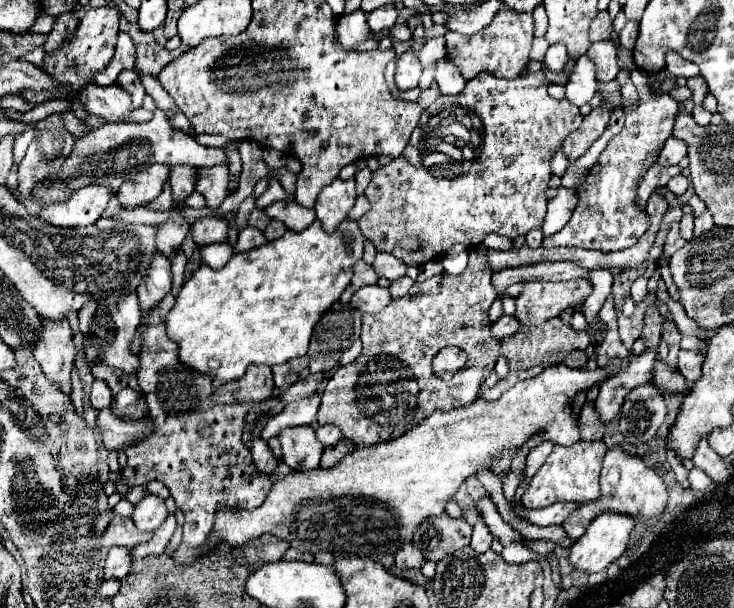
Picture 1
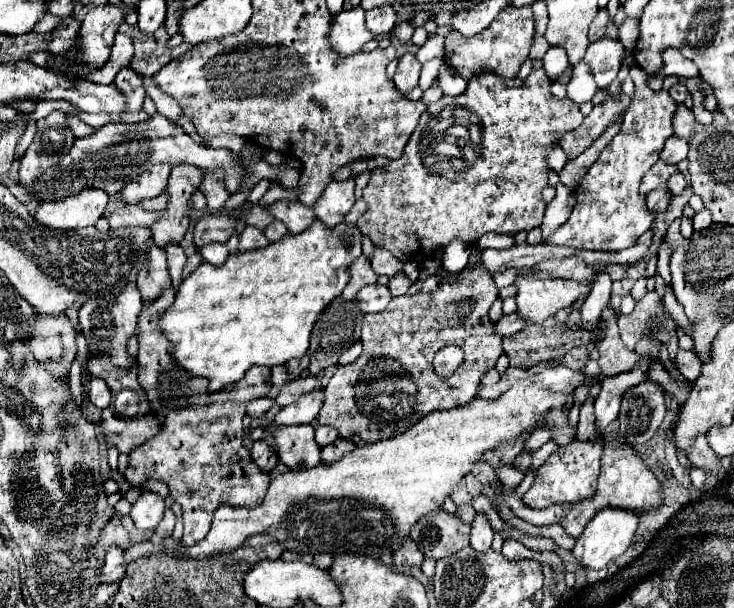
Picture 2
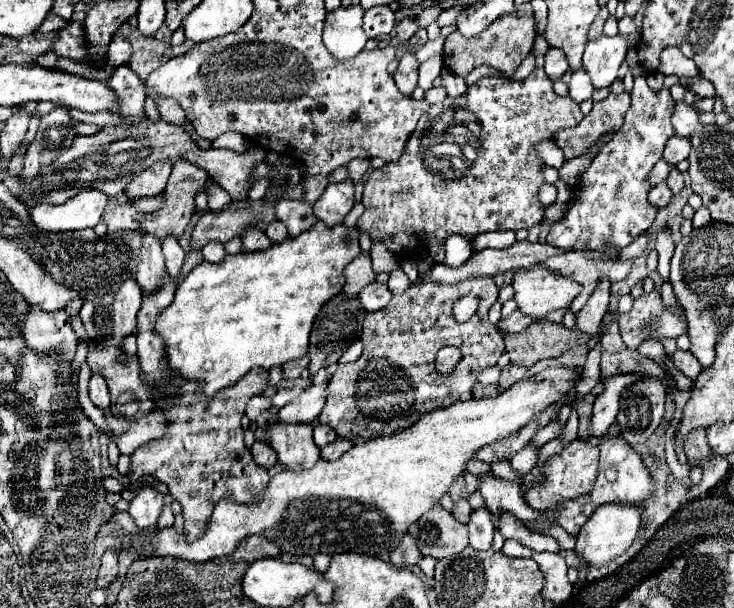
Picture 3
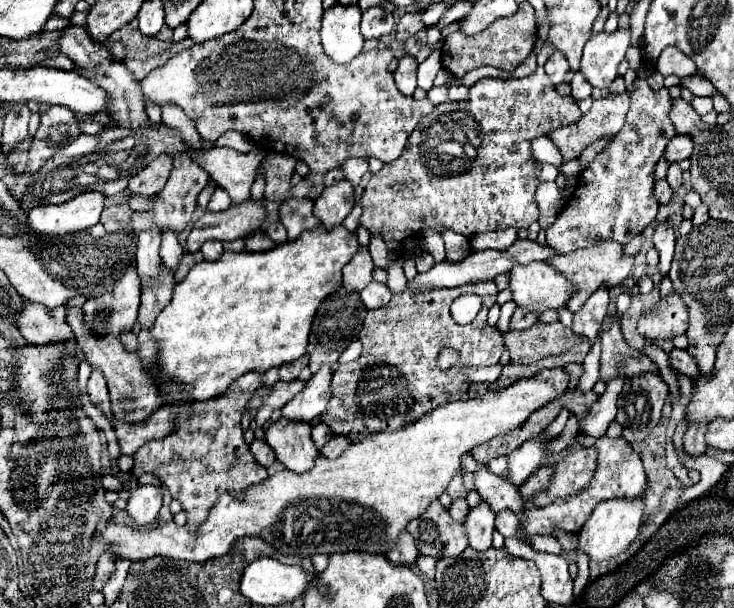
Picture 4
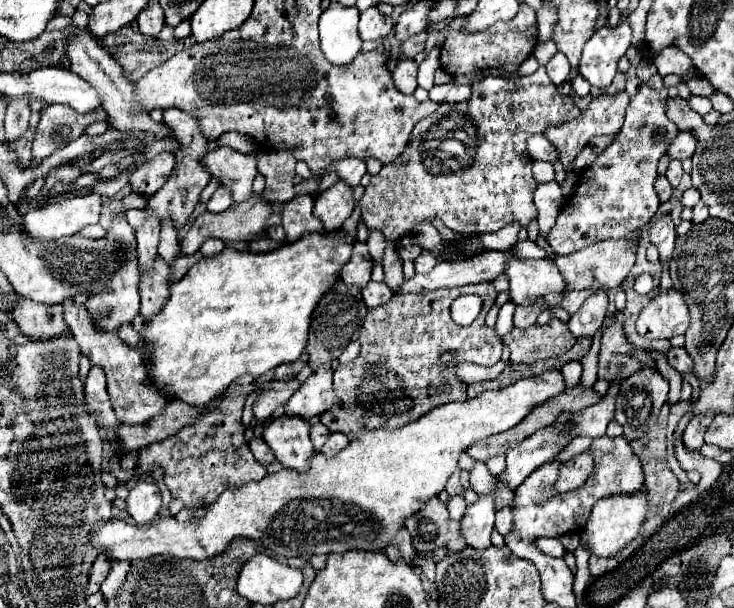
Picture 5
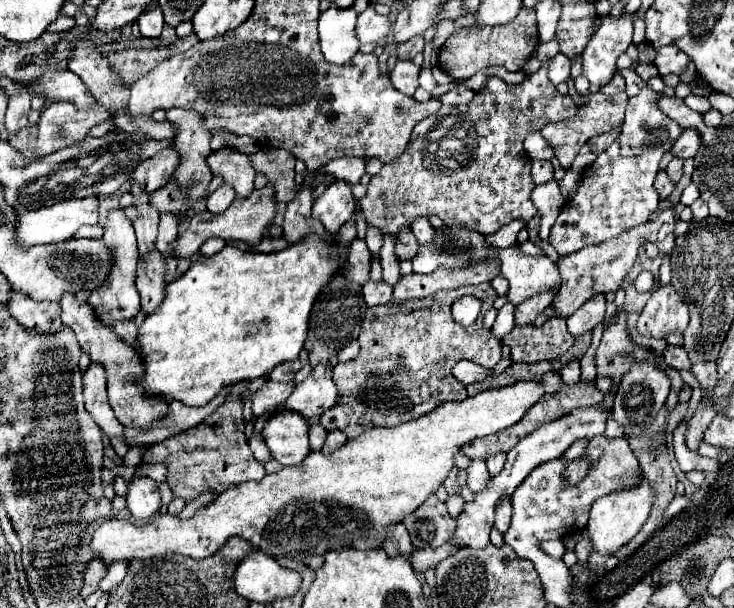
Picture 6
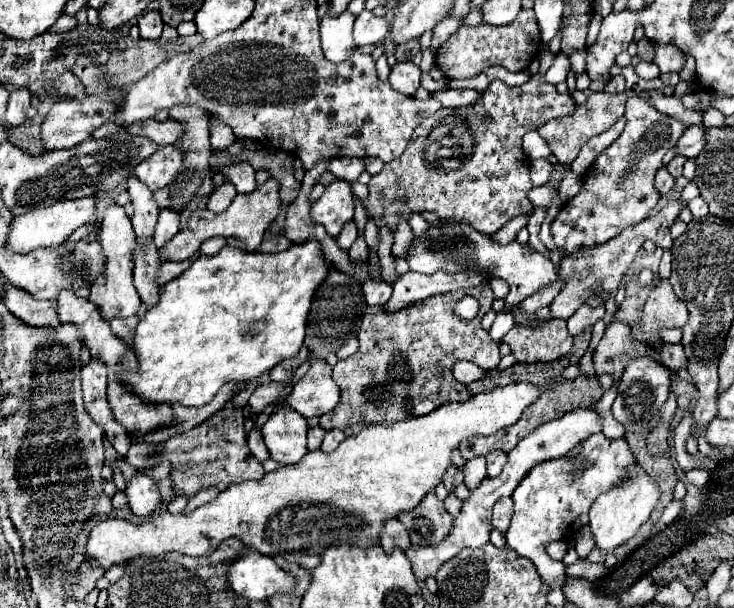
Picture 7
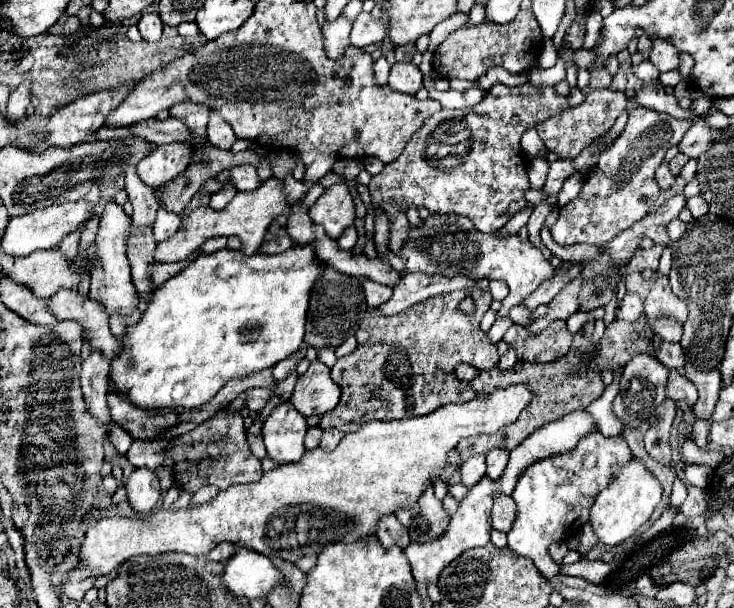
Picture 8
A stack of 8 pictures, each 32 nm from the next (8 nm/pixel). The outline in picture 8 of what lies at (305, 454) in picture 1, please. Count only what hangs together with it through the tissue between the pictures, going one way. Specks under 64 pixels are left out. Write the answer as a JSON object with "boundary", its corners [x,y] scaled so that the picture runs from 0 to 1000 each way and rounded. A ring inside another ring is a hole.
{"boundary":[[[395,661],[376,668],[357,701],[365,750],[379,763],[409,757],[417,740],[417,704],[417,688],[409,684],[409,678],[403,678],[403,671],[398,671]]]}

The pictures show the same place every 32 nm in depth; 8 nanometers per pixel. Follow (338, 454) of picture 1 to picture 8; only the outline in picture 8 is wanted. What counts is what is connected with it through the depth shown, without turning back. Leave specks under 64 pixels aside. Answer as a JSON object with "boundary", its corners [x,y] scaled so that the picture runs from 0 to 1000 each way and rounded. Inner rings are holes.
{"boundary":[[[447,704],[447,707],[441,707],[439,724],[436,724],[436,737],[441,737],[441,740],[455,740],[466,717],[469,717],[469,714],[460,711],[458,704]]]}

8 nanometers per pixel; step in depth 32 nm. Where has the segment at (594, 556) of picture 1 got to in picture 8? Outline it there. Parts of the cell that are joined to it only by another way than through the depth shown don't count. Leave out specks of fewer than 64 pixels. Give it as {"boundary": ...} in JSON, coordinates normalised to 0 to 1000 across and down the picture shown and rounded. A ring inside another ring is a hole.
{"boundary":[[[861,753],[850,766],[839,766],[834,776],[834,793],[828,803],[823,803],[807,832],[804,862],[809,865],[809,875],[815,882],[815,891],[826,898],[839,898],[856,888],[875,862],[880,862],[902,822],[902,796],[899,789],[875,763],[872,753]]]}

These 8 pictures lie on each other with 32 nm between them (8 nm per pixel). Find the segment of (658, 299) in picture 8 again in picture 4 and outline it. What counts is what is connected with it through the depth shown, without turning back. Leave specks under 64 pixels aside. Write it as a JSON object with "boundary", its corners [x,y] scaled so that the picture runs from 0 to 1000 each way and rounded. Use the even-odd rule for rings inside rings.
{"boundary":[[[921,480],[907,490],[902,487],[896,500],[891,500],[869,526],[869,546],[886,559],[918,556],[924,549],[932,549],[935,543],[937,543],[937,510]]]}

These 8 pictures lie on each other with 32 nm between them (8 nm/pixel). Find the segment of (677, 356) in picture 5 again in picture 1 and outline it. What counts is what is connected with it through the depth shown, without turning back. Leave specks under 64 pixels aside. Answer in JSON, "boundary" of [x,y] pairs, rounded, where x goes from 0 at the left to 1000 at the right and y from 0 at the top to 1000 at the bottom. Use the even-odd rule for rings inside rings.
{"boundary":[[[926,576],[924,579],[924,612],[937,628],[948,628],[954,622],[954,615],[956,615],[954,605],[956,605],[954,579],[937,579],[937,576]]]}

